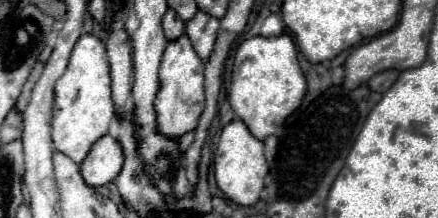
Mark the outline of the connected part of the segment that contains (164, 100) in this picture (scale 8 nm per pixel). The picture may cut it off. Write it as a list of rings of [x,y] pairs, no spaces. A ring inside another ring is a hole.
[[[183,33],[179,39],[173,39],[167,43],[163,61],[161,61],[161,89],[155,101],[157,111],[157,125],[159,131],[169,137],[181,137],[187,131],[193,131],[197,127],[197,119],[203,113],[205,107],[205,95],[203,95],[203,61],[191,47],[191,41]]]

